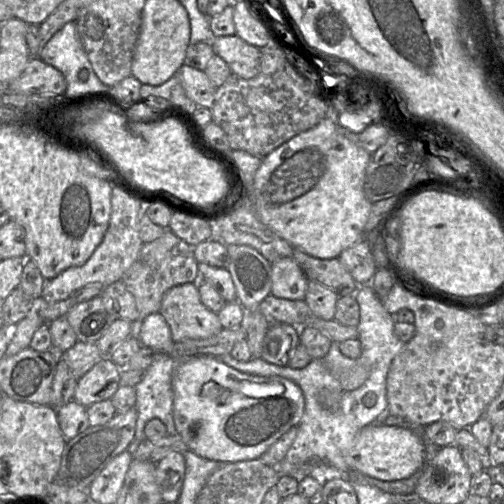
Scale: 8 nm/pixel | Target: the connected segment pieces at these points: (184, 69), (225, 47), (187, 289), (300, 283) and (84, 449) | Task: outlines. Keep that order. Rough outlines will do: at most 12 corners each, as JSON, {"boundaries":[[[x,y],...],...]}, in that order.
{"boundaries":[[[178,70],[186,95],[211,109],[216,87],[203,70]],[[238,35],[214,37],[232,74],[260,72],[261,49]],[[198,282],[169,289],[159,313],[174,342],[223,329]],[[293,257],[271,263],[271,295],[304,300],[308,279]],[[137,410],[67,440],[54,482],[87,490],[134,442]]]}

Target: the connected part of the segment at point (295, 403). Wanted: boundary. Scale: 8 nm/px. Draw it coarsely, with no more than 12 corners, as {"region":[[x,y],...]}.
{"region":[[210,355],[174,371],[189,450],[258,459],[299,425],[303,391]]}

